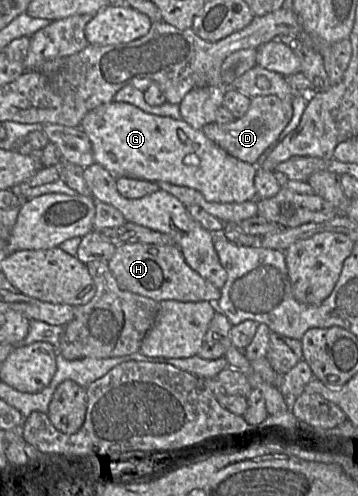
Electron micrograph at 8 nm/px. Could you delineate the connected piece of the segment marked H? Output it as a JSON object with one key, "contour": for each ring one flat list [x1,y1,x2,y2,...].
{"contour":[[145,243,116,246,108,267,120,289,138,294,157,302,175,300,179,302,216,302,221,296,220,289,202,278,185,261,175,245]]}

